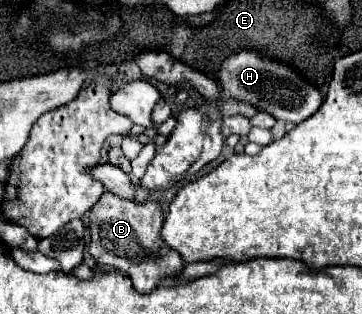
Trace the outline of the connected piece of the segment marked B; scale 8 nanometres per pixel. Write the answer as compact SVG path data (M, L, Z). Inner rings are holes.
M104 192L100 200L90 210L90 254L98 264L114 266L116 270L128 274L134 282L134 288L142 294L154 290L164 280L178 274L184 266L184 260L178 252L168 248L162 242L160 230L164 224L162 206L156 202L134 202L122 200L114 194Z

